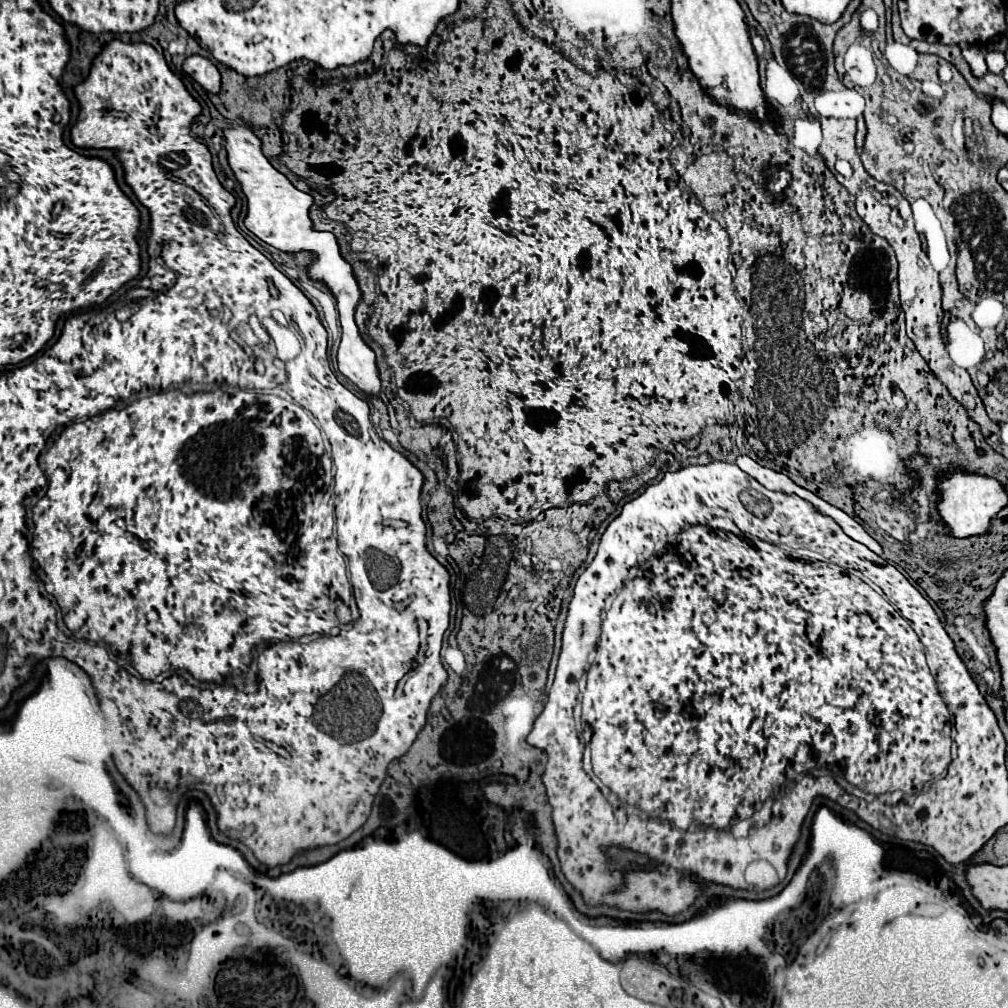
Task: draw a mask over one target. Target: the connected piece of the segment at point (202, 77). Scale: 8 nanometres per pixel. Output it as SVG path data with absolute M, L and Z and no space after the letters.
M191 55L183 63L183 71L187 75L191 75L205 91L219 93L219 89L221 89L221 75L219 75L217 67L209 59L205 59L201 55Z

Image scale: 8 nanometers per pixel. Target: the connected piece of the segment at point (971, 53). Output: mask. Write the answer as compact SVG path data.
M963 47L963 57L967 59L967 63L971 65L971 71L975 71L975 75L985 75L987 73L987 63L985 63L985 49L983 47Z

